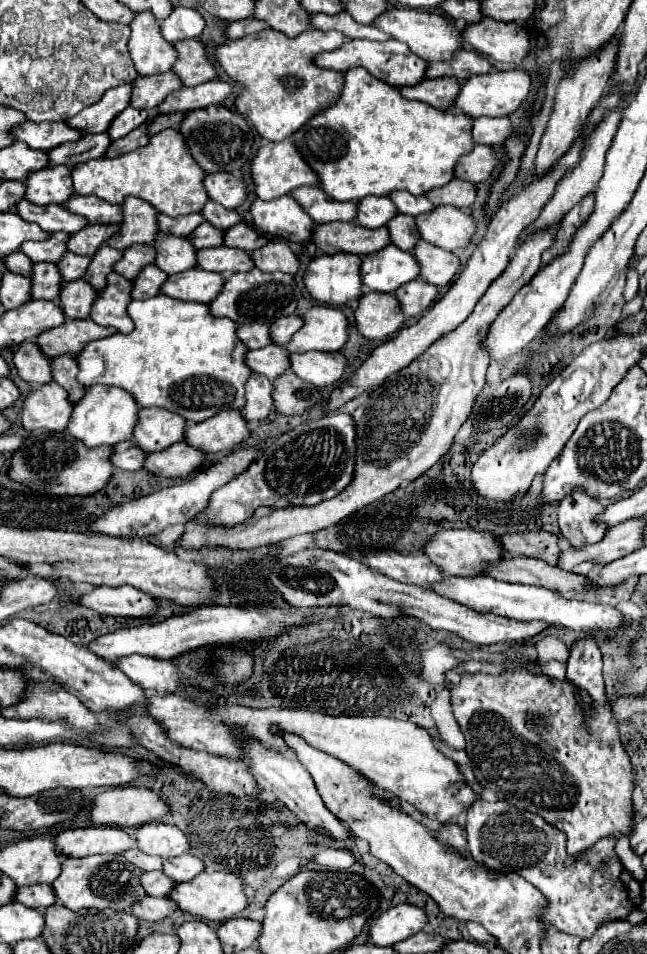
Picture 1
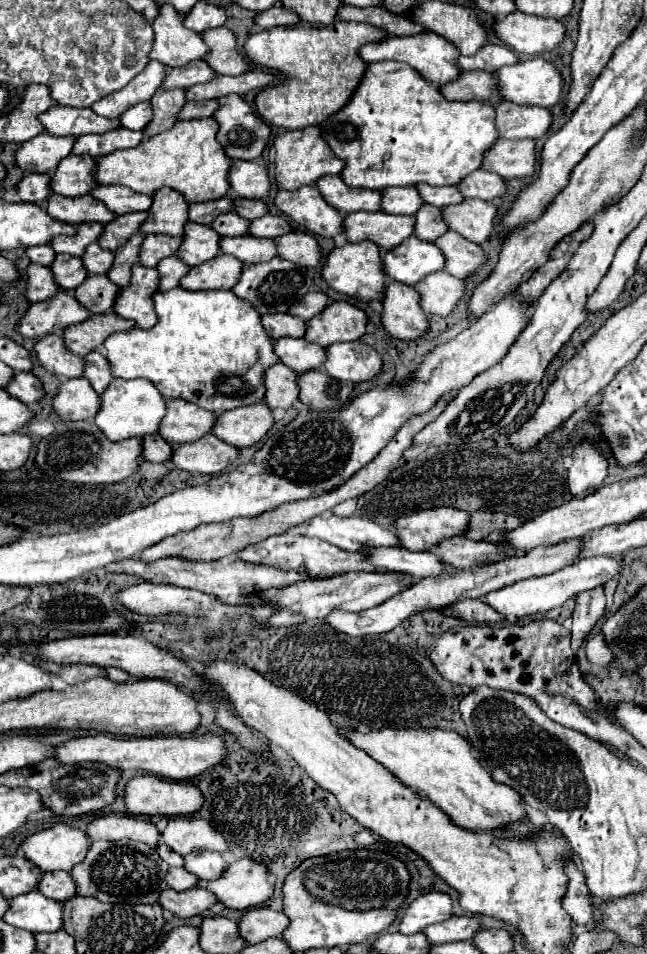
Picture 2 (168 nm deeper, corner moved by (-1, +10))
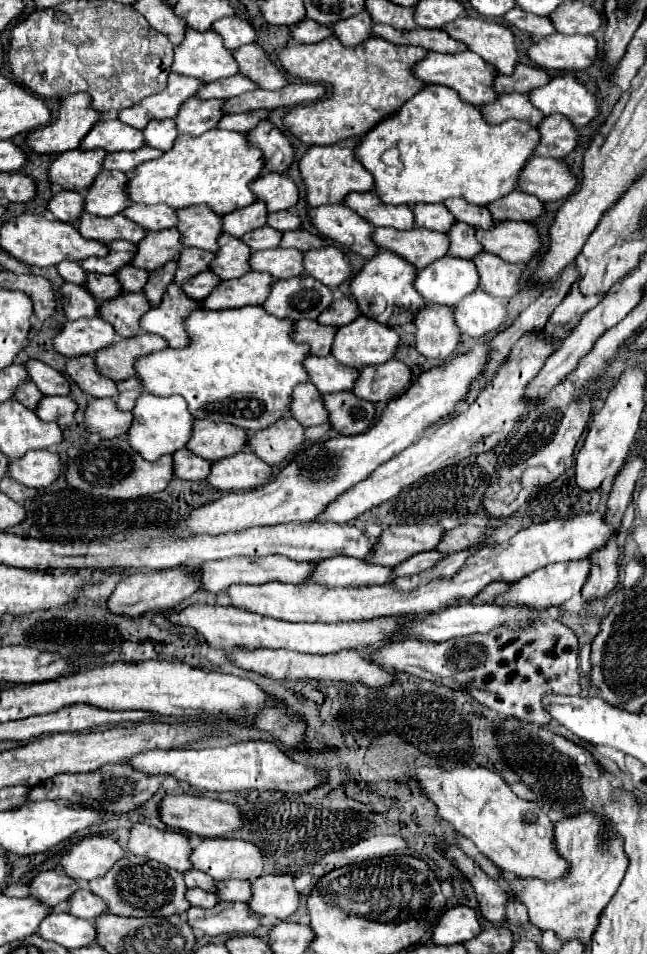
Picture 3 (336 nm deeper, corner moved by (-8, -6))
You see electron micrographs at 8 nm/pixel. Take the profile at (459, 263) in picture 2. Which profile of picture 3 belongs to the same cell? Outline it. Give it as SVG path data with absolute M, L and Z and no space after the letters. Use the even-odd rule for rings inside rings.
M480 252L472 258L480 282L478 288L482 288L484 292L488 292L490 296L496 298L512 298L516 294L516 290L520 288L522 276L520 276L520 266L518 264L510 264L500 260L494 254L488 252Z

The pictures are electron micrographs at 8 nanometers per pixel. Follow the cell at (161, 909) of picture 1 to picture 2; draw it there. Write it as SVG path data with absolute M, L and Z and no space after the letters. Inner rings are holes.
M191 888L191 890L163 890L159 904L165 910L171 910L173 914L181 916L181 918L191 918L197 916L209 908L213 908L217 904L217 896L213 896L213 892L205 892L203 888Z

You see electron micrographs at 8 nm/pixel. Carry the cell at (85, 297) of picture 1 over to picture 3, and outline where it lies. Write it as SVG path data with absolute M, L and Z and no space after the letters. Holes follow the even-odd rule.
M124 292L114 300L100 304L100 318L108 324L114 324L114 330L120 338L130 338L140 334L138 320L146 310L150 310L150 304L144 294Z

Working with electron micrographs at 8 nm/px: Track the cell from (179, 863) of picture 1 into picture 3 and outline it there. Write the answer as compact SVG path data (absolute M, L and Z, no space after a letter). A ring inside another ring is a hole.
M222 880L218 882L218 900L222 902L246 902L250 898L250 882L246 880Z

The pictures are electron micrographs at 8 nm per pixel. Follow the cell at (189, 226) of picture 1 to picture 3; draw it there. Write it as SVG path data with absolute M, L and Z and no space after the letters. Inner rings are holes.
M254 202L250 206L238 208L230 214L222 216L222 232L240 238L242 234L256 230L266 224L266 206L262 202Z

